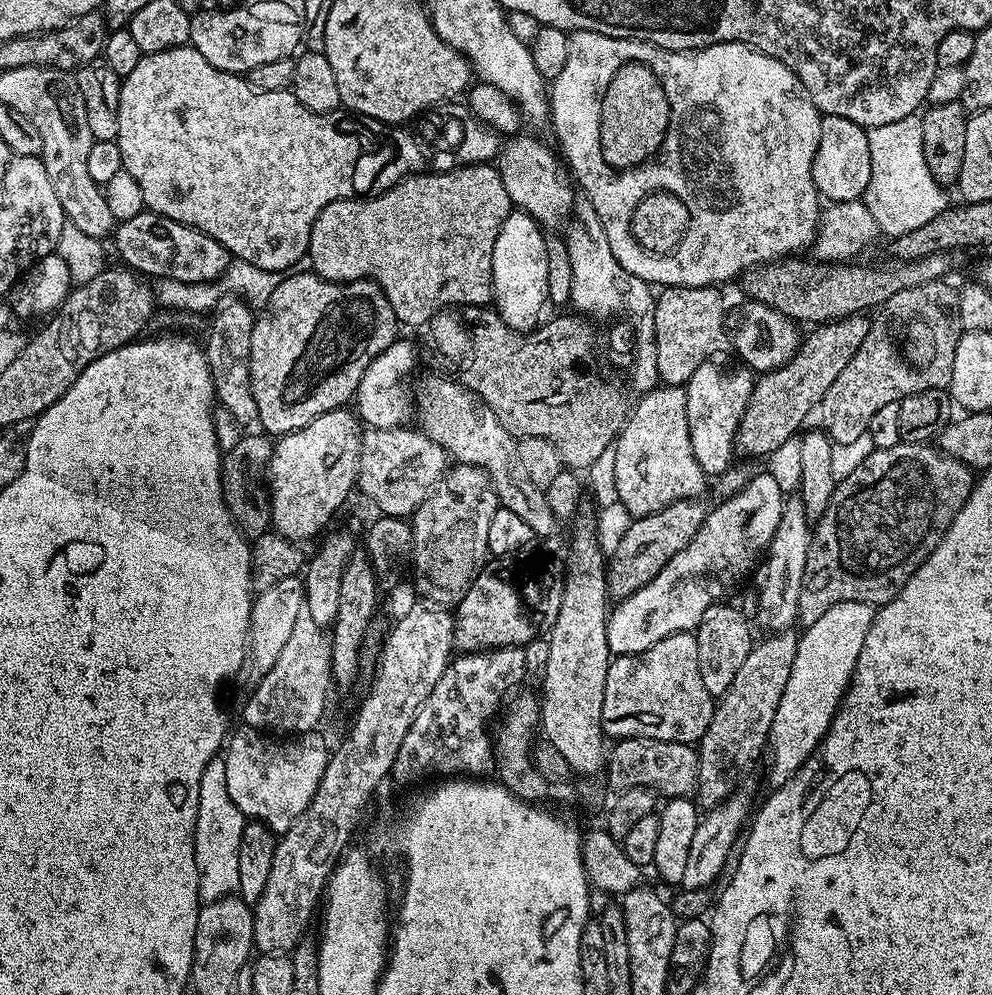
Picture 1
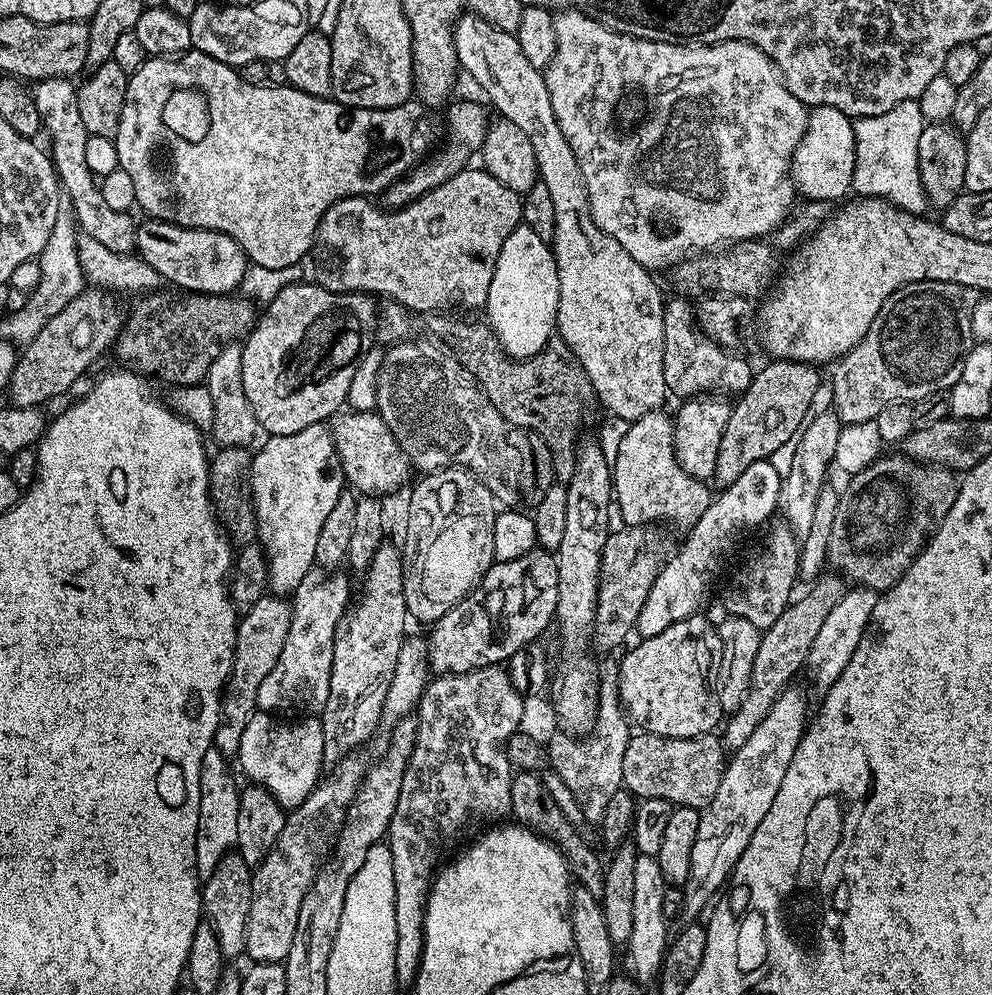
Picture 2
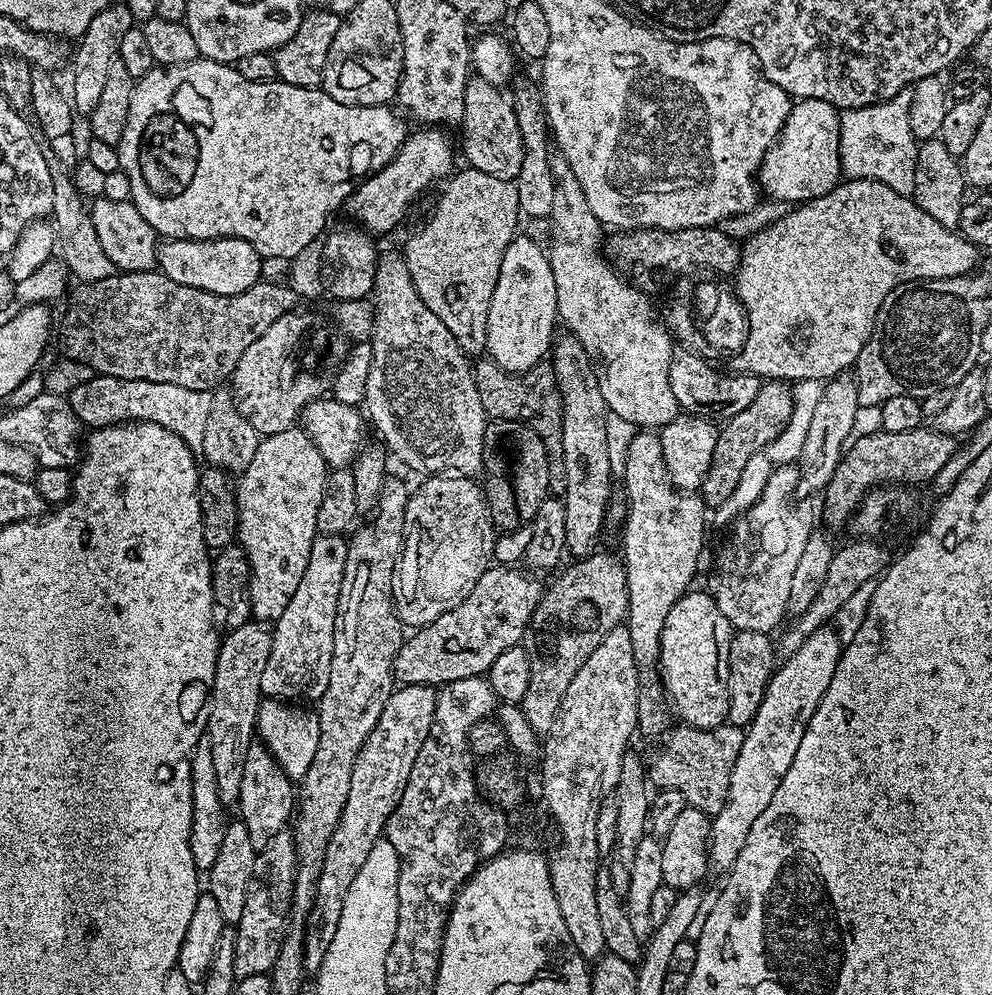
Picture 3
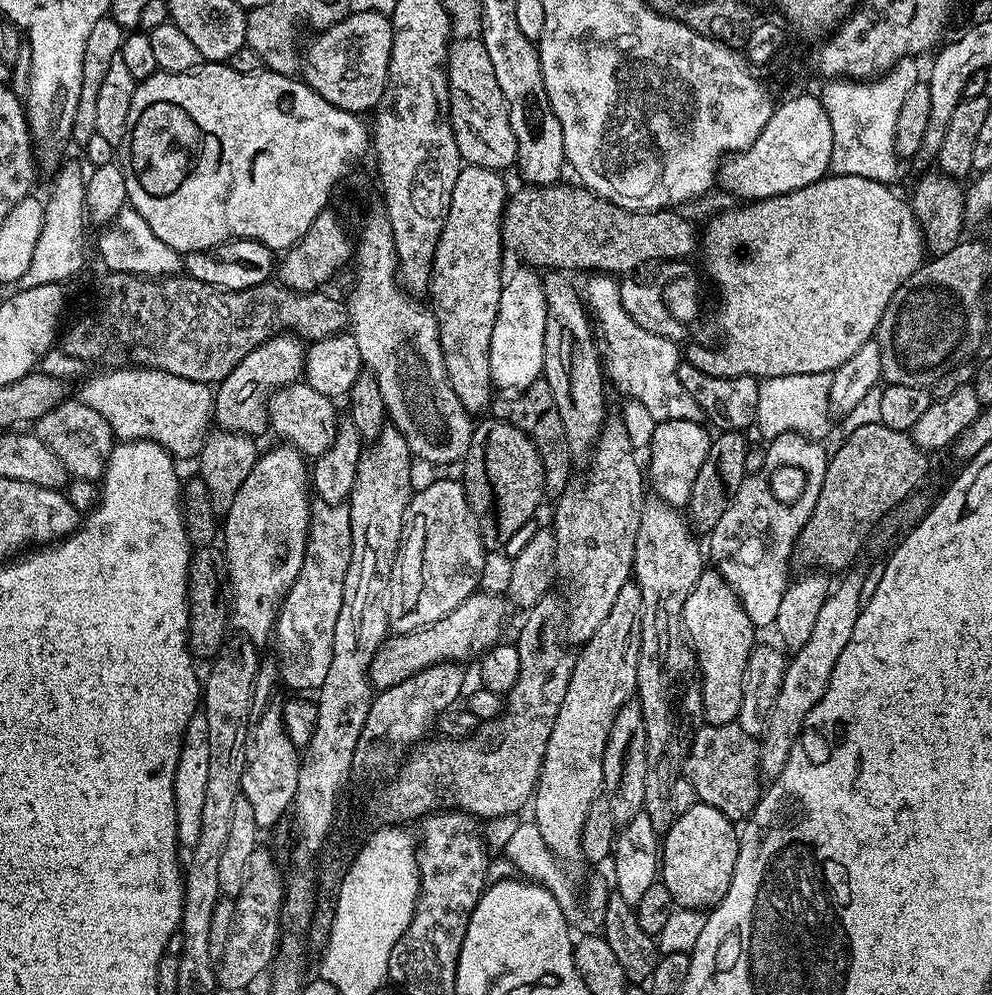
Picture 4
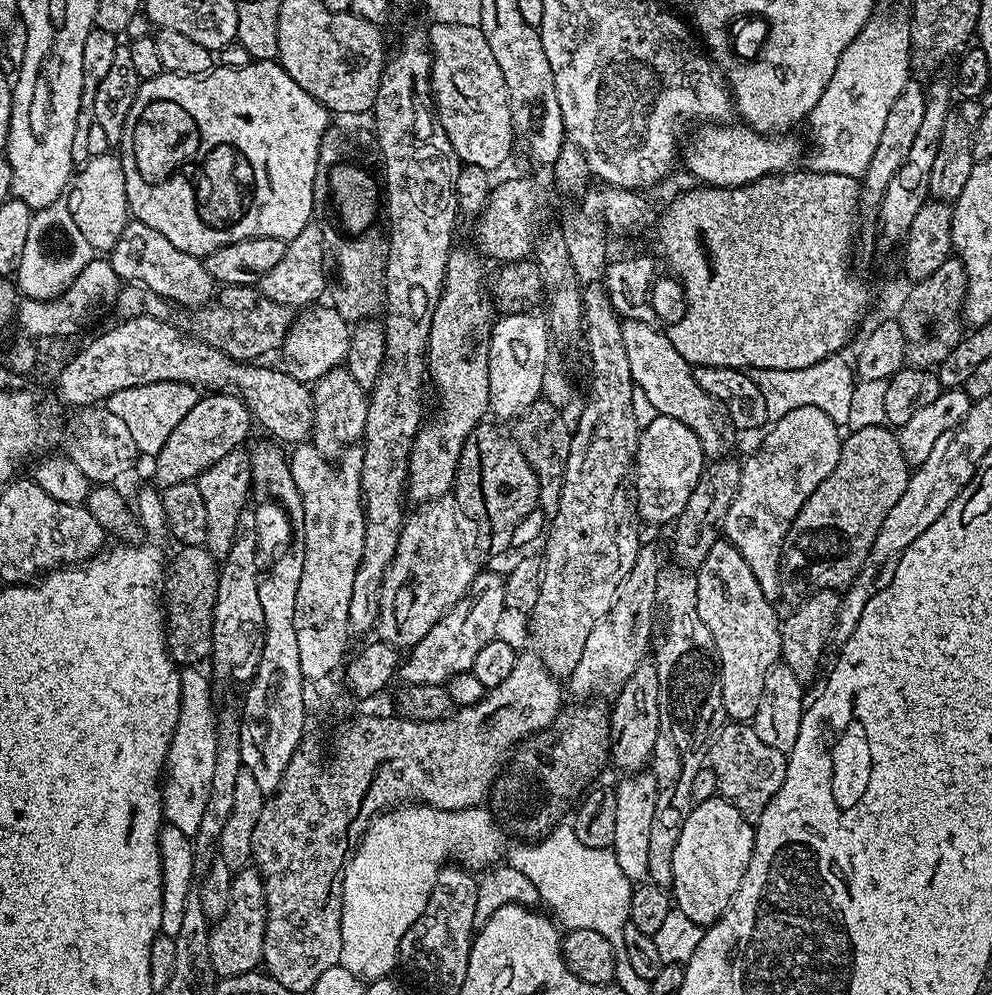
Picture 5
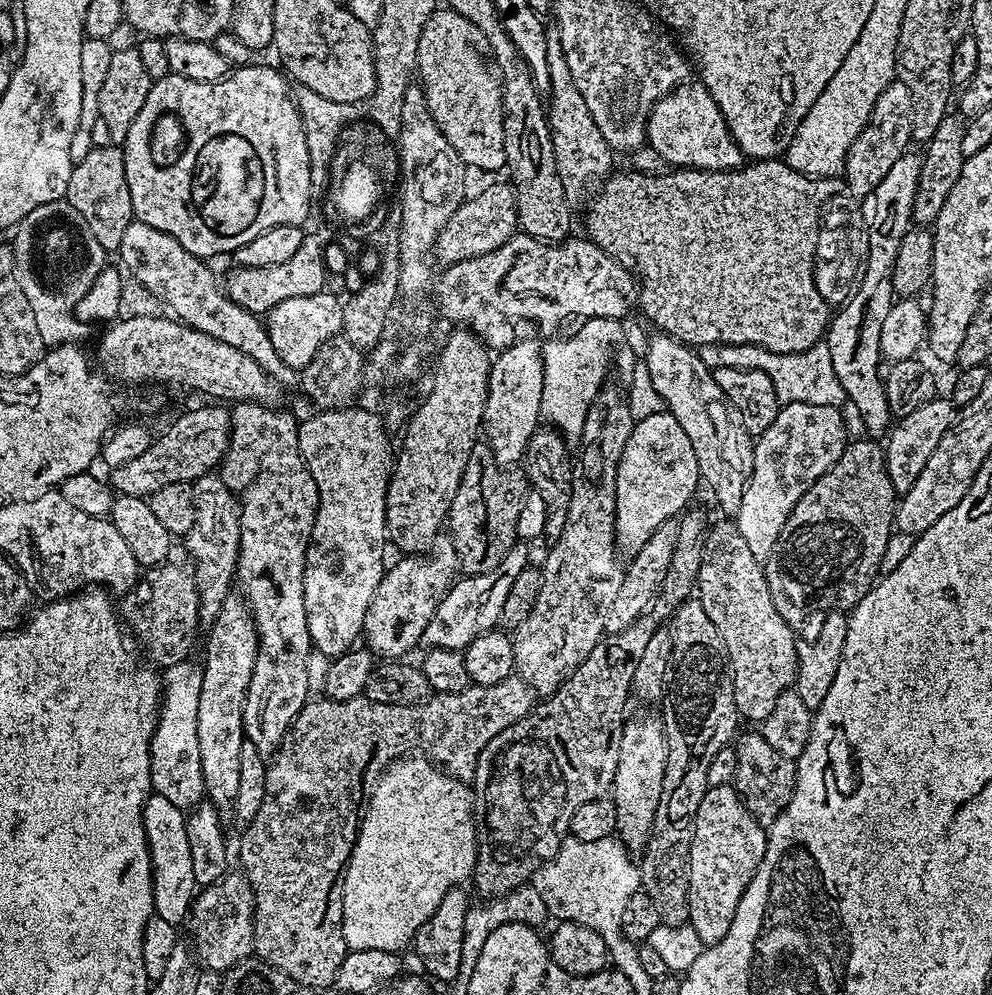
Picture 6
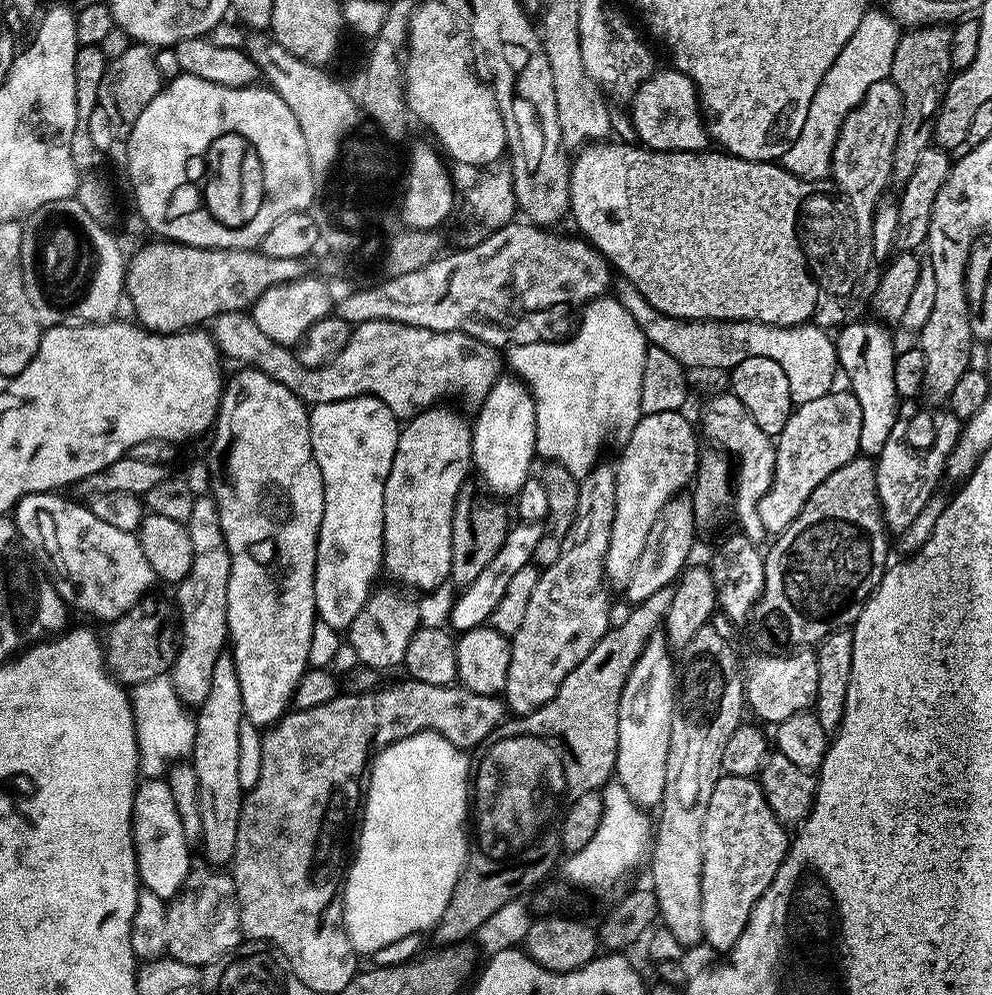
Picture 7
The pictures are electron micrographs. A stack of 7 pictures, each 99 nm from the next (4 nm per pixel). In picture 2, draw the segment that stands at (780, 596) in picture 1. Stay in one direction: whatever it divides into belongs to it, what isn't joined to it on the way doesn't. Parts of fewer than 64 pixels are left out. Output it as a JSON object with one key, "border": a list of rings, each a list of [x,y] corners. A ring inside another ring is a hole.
{"border":[[[827,411],[820,412],[817,416],[815,413],[803,425],[802,431],[795,441],[796,449],[794,450],[794,462],[790,462],[790,474],[783,477],[780,482],[779,511],[782,516],[784,512],[783,519],[800,538],[810,534],[810,526],[814,522],[814,502],[818,500],[820,491],[826,487],[824,475],[827,474],[828,468],[833,467],[838,436],[842,427],[835,411]]]}

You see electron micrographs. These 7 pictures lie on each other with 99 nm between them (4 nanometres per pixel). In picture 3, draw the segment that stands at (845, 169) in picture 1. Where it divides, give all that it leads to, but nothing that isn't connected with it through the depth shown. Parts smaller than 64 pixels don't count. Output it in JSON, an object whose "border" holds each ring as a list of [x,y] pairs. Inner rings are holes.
{"border":[[[796,100],[788,112],[780,137],[760,163],[758,184],[765,197],[788,206],[813,200],[840,183],[840,112],[821,100]]]}

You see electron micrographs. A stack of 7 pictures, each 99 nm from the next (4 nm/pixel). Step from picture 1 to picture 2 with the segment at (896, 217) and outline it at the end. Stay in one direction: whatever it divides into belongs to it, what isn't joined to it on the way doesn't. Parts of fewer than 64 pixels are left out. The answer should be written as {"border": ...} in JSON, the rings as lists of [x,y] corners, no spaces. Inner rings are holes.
{"border":[[[907,100],[900,102],[898,106],[894,106],[894,110],[886,110],[886,114],[878,114],[877,116],[861,116],[853,123],[852,129],[854,130],[854,178],[852,179],[852,192],[857,197],[873,196],[879,200],[885,200],[895,206],[901,208],[904,212],[914,212],[917,214],[923,213],[929,207],[926,194],[922,190],[922,178],[918,170],[918,138],[922,138],[922,130],[924,129],[925,120],[922,118],[922,110],[920,109],[919,100]]]}

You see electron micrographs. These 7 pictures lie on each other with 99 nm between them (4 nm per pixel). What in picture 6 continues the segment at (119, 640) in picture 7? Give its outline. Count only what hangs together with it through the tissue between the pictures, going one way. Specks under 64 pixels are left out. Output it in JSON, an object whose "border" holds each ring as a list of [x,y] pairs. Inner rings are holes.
{"border":[[[172,563],[145,567],[136,581],[136,587],[123,593],[121,600],[124,601],[118,604],[119,619],[126,624],[128,620],[137,642],[153,660],[151,663],[160,670],[189,659],[196,644],[196,631],[202,628],[198,586],[191,567],[187,563]]]}

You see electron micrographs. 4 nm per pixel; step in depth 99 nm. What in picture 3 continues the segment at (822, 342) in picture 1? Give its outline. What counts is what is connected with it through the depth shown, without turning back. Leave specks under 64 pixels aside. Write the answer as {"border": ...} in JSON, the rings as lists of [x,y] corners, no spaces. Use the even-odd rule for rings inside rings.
{"border":[[[769,380],[761,383],[754,402],[750,402],[750,406],[742,410],[742,414],[734,414],[734,418],[719,425],[714,442],[714,458],[710,458],[710,470],[706,470],[706,478],[698,489],[709,509],[719,508],[722,502],[726,502],[726,498],[730,498],[730,494],[734,494],[734,486],[738,486],[738,478],[742,478],[746,461],[756,452],[767,449],[776,440],[789,421],[791,413],[791,387],[778,380]]]}

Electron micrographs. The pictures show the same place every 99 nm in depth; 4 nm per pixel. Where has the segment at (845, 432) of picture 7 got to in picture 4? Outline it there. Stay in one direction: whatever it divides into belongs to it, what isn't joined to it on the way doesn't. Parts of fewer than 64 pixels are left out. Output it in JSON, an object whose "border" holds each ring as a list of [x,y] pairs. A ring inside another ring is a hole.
{"border":[[[787,432],[771,441],[764,454],[764,467],[745,475],[742,486],[728,503],[726,514],[712,527],[708,544],[706,540],[711,563],[716,563],[715,569],[736,591],[740,605],[760,630],[771,629],[776,623],[778,605],[790,583],[788,567],[794,561],[796,540],[822,490],[830,452],[820,442],[802,432]]]}

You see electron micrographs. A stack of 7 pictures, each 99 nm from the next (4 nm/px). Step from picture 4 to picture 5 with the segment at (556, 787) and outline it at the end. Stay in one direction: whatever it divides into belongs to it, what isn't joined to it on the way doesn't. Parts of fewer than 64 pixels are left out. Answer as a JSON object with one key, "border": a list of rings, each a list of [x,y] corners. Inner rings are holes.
{"border":[[[648,546],[641,547],[638,558],[634,558],[634,566],[630,566],[630,574],[626,574],[622,586],[618,586],[610,610],[600,619],[598,626],[590,630],[582,658],[578,658],[578,666],[574,666],[571,676],[567,677],[567,691],[569,688],[576,698],[615,697],[626,678],[630,678],[649,655],[654,640],[654,621],[658,616],[656,590],[661,571],[659,554]]]}

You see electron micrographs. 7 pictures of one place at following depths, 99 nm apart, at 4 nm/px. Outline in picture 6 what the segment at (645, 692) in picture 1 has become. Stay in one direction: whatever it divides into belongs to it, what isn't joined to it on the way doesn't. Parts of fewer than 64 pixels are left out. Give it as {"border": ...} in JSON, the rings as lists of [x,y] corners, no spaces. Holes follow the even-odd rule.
{"border":[[[731,519],[720,520],[711,525],[708,535],[704,537],[704,553],[702,554],[702,570],[698,574],[698,599],[702,602],[702,610],[710,614],[710,622],[718,626],[718,634],[722,634],[722,642],[726,642],[728,662],[732,666],[734,682],[734,702],[737,713],[748,720],[762,722],[774,710],[778,698],[789,691],[796,683],[796,650],[798,640],[792,637],[793,625],[785,620],[784,615],[774,606],[774,598],[770,594],[770,586],[765,565],[746,546],[746,538],[738,530]]]}

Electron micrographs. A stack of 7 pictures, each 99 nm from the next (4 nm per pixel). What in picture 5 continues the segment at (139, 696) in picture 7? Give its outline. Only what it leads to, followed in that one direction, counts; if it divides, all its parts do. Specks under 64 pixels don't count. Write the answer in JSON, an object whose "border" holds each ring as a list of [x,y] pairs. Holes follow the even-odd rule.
{"border":[[[196,666],[180,668],[182,698],[178,710],[178,726],[174,726],[174,734],[170,738],[166,779],[162,784],[163,819],[167,825],[177,827],[191,838],[200,833],[202,814],[206,814],[206,802],[210,802],[210,782],[214,782],[214,762],[218,758],[218,714],[212,706],[213,681],[207,675],[204,677],[200,671],[201,669]]]}

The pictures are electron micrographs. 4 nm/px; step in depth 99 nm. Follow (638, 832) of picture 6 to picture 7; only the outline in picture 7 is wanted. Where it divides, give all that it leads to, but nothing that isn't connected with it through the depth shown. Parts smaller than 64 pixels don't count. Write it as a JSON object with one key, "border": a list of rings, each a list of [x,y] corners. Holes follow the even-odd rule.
{"border":[[[663,635],[651,636],[638,662],[634,662],[626,686],[622,686],[618,706],[618,754],[614,776],[642,810],[655,809],[666,790],[666,758],[678,687],[678,668],[671,654]]]}

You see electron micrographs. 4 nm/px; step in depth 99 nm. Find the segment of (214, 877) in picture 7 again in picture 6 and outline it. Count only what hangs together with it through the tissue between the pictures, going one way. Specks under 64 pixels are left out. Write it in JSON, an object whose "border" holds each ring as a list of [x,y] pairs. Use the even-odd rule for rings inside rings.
{"border":[[[228,870],[220,880],[201,887],[191,902],[194,955],[207,971],[223,974],[253,955],[252,887],[243,871]]]}

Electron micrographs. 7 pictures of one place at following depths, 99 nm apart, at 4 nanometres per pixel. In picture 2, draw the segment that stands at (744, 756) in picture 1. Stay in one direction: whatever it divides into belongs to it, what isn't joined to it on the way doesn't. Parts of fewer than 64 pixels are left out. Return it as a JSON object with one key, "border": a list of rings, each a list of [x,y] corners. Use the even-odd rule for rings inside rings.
{"border":[[[831,574],[821,577],[819,582],[813,583],[812,588],[804,597],[793,599],[783,614],[774,622],[774,626],[763,629],[758,646],[758,655],[754,658],[754,670],[750,670],[750,686],[748,693],[742,698],[738,710],[734,710],[723,721],[722,743],[725,749],[735,750],[758,730],[758,722],[770,714],[770,706],[783,694],[784,689],[793,683],[792,680],[807,665],[810,646],[814,646],[814,637],[826,622],[826,614],[842,602],[846,591],[846,584],[839,575]]]}

